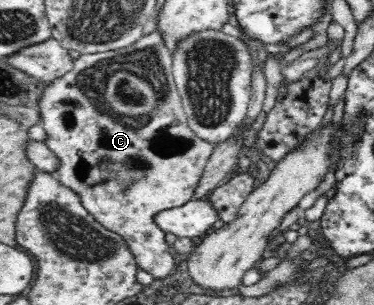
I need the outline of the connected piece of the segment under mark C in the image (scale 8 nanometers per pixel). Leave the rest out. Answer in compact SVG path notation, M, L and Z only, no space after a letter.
M158 27L152 33L139 38L133 45L115 51L101 53L86 53L80 55L75 60L75 67L66 73L62 78L54 80L44 90L44 96L39 100L41 125L46 130L48 138L45 143L61 158L63 167L56 175L63 185L74 190L81 197L83 207L90 211L95 220L103 225L103 228L109 229L114 233L121 235L130 245L138 267L148 271L154 276L154 279L165 279L174 272L175 257L171 253L171 246L167 244L163 229L157 224L157 215L159 212L173 209L185 205L197 195L199 184L203 181L203 173L206 167L207 159L211 156L214 144L199 137L188 124L186 113L182 106L182 97L176 88L176 83L172 74L172 50L166 42L166 33L164 29Z

